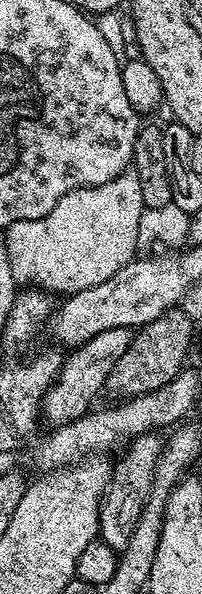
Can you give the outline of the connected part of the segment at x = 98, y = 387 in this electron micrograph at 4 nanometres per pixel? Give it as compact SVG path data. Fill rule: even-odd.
M116 328L115 330L103 330L103 334L95 334L85 344L80 344L78 348L72 349L68 353L65 365L61 368L61 373L56 373L53 384L45 391L43 401L43 420L49 423L54 429L63 425L75 422L80 416L89 412L94 407L93 399L102 394L108 382L108 376L112 372L112 367L123 357L127 348L134 338L134 333L128 328Z

